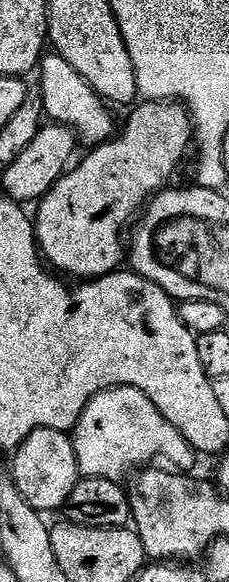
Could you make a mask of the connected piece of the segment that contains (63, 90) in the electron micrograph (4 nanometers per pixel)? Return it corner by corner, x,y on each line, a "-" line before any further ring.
49,54
42,59
39,65
45,115
54,124
62,124
64,128
73,131
73,135
85,146
96,146
105,143
115,132
113,116
108,112
106,101
97,95
97,91
82,78
61,56

